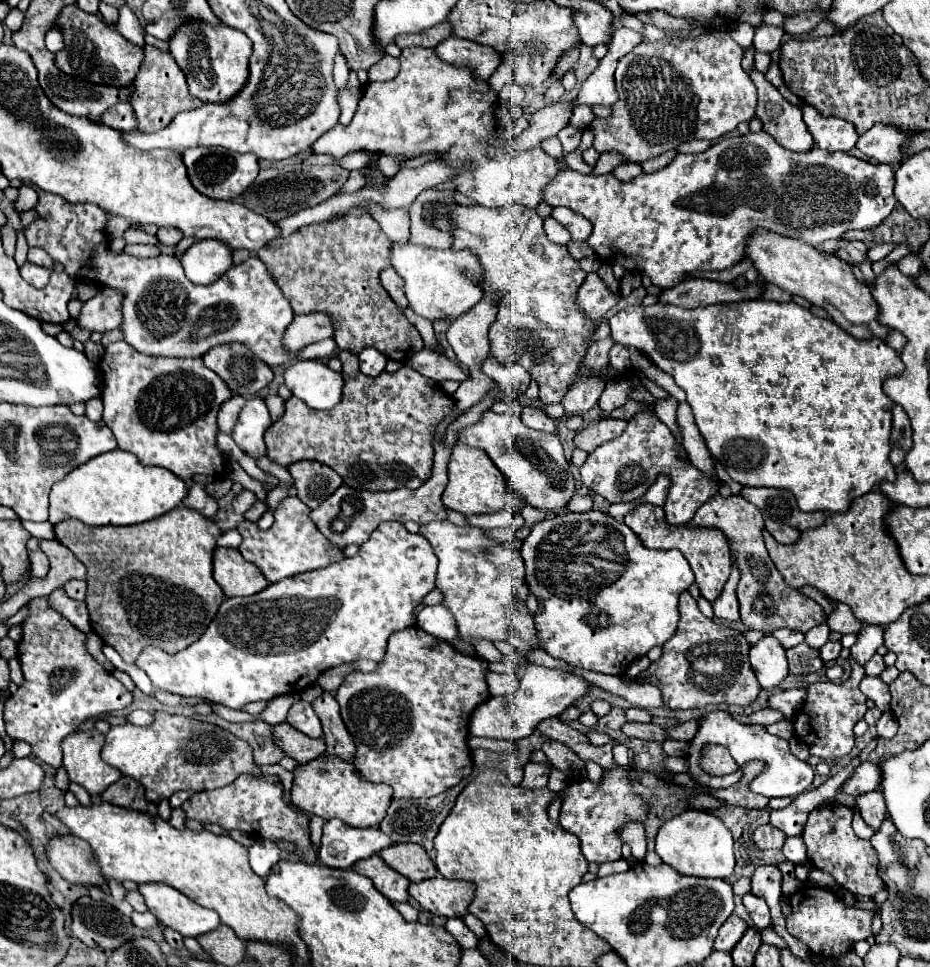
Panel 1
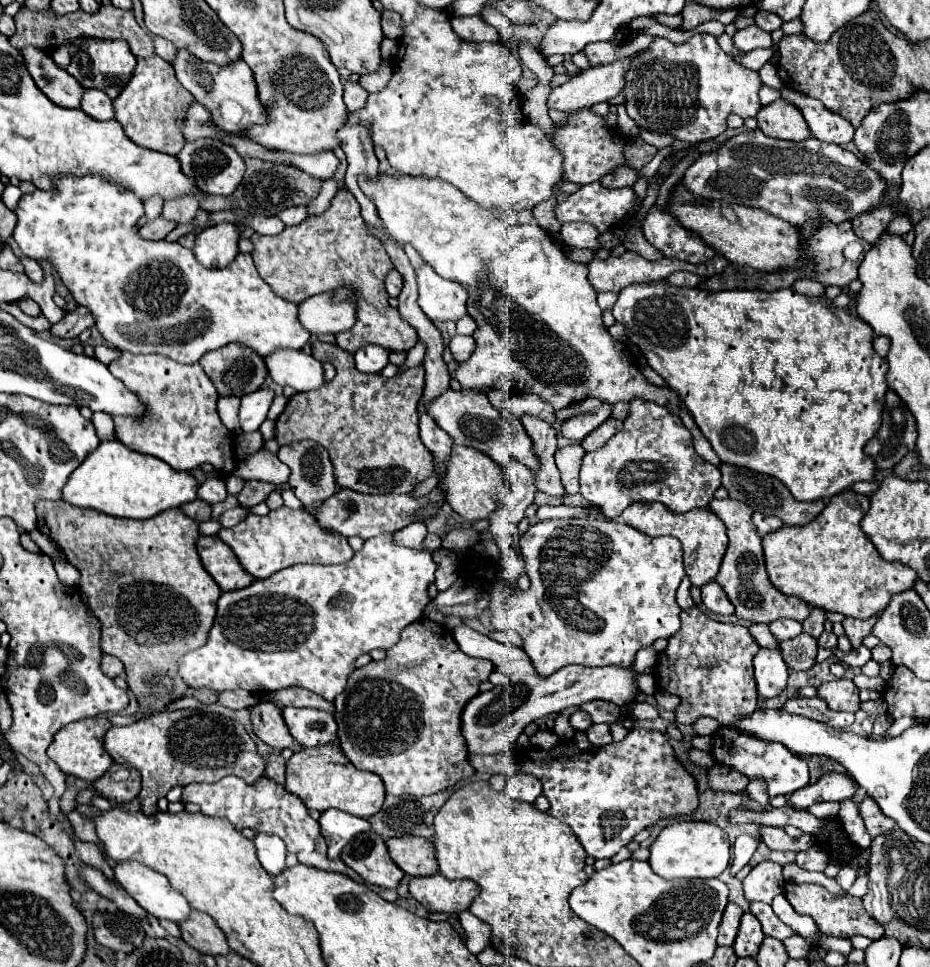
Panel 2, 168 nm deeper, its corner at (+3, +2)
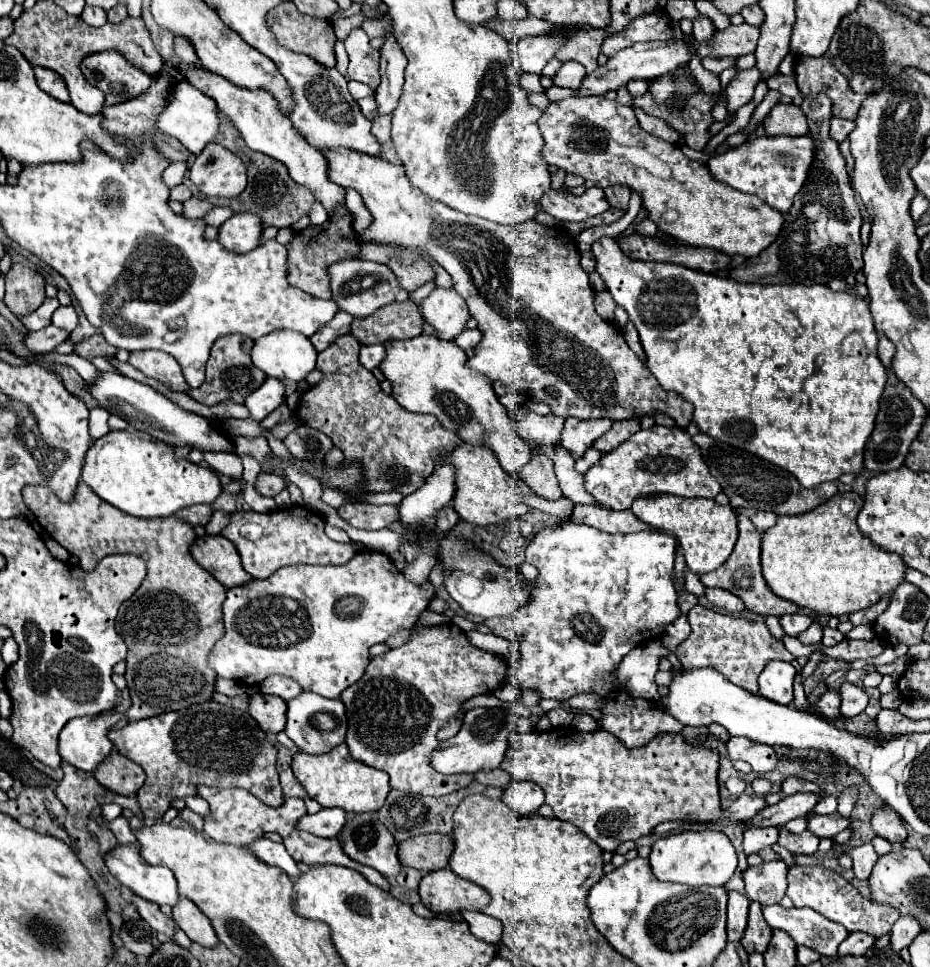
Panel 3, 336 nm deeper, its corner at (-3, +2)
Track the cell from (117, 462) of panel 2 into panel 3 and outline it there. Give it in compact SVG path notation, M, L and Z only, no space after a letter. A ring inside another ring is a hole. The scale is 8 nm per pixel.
M109 431L87 451L81 479L107 503L135 517L169 517L177 509L213 503L221 493L221 481L209 467L177 459L173 449L145 437L141 431Z

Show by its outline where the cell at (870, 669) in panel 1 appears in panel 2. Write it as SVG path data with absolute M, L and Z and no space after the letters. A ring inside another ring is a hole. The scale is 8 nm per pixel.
M863 645L859 649L853 649L849 655L845 655L839 649L835 649L835 657L839 661L845 661L845 663L853 665L853 667L863 667L867 661L871 661L871 651L867 647L863 647Z

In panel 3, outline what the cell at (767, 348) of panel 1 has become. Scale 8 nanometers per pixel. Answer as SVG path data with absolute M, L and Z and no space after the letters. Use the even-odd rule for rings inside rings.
M603 237L593 243L595 255L595 271L601 275L607 291L613 295L617 305L623 305L629 313L629 321L639 331L641 347L647 355L647 367L657 377L659 385L667 391L679 393L685 401L689 401L693 409L695 425L733 447L747 449L765 461L771 461L789 473L793 473L799 483L807 489L821 485L823 481L837 481L843 473L859 473L863 469L863 445L875 427L875 413L879 411L879 393L887 381L887 371L877 357L877 331L871 321L871 313L867 309L867 301L853 293L837 293L825 285L759 285L759 283L739 283L729 277L699 273L693 269L685 269L675 263L655 263L655 261L637 261L625 255L617 241L611 237Z

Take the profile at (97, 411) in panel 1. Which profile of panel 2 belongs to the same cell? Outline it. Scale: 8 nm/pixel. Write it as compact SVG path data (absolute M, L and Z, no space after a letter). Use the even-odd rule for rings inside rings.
M93 413L91 421L93 421L93 425L95 425L95 429L97 429L101 439L115 439L113 437L115 433L113 433L113 419L111 419L111 415L107 415L107 413Z

